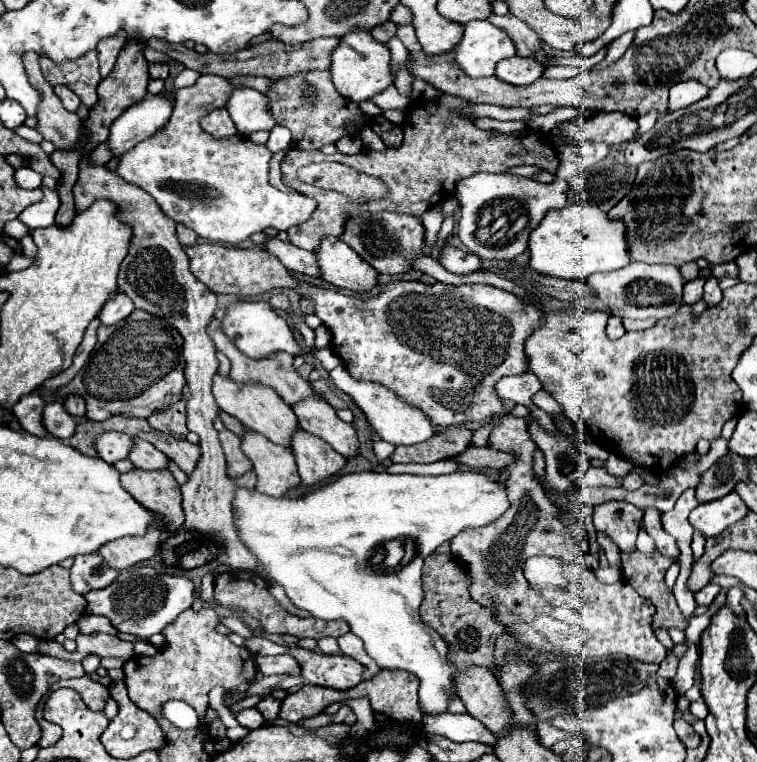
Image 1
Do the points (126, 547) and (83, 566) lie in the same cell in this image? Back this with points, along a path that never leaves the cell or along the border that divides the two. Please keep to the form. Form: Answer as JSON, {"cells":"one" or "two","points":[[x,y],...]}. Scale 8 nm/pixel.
{"cells":"two","points":[[99,551],[99,554],[101,554],[102,559],[104,559],[104,567],[111,567],[119,571]]}

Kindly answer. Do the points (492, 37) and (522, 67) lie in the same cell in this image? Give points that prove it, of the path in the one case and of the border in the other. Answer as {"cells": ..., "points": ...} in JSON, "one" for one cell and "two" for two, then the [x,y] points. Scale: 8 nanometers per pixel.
{"cells":"two","points":[[495,75],[497,64],[501,60],[504,60],[505,58],[511,58],[511,56],[516,55]]}

